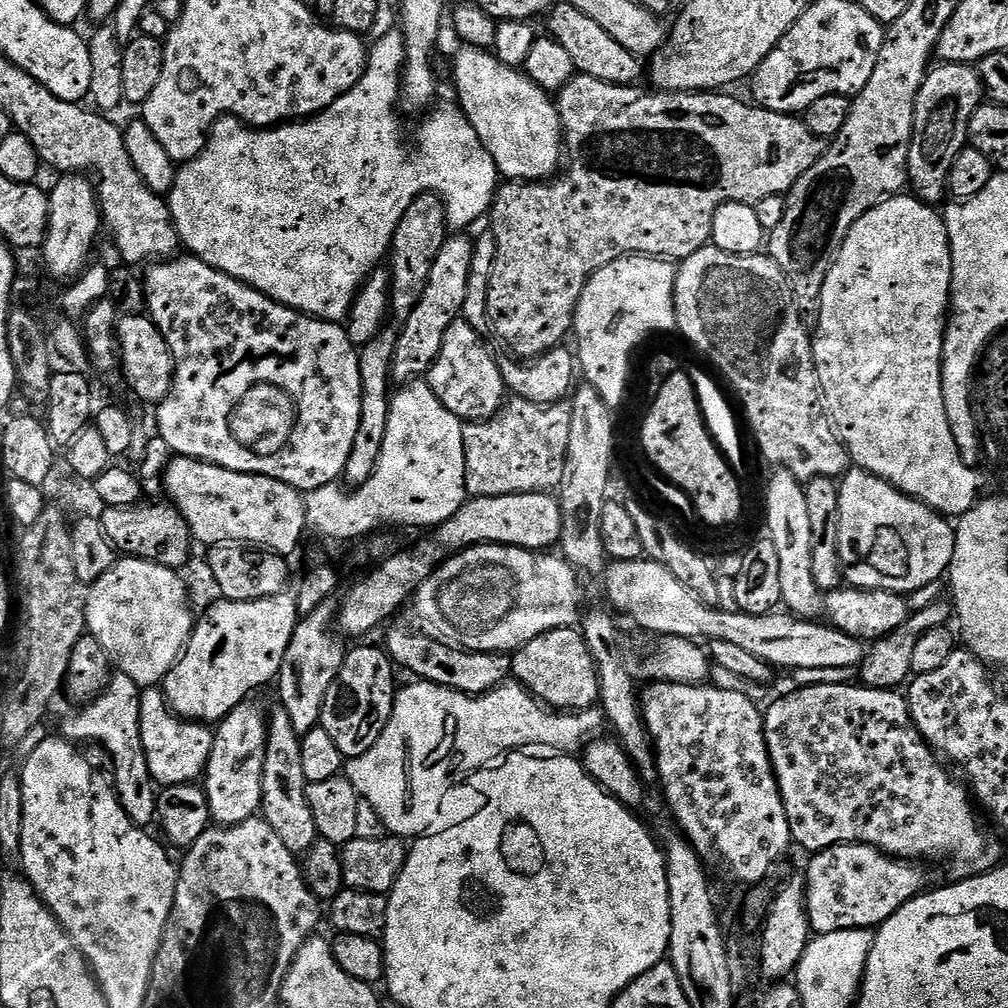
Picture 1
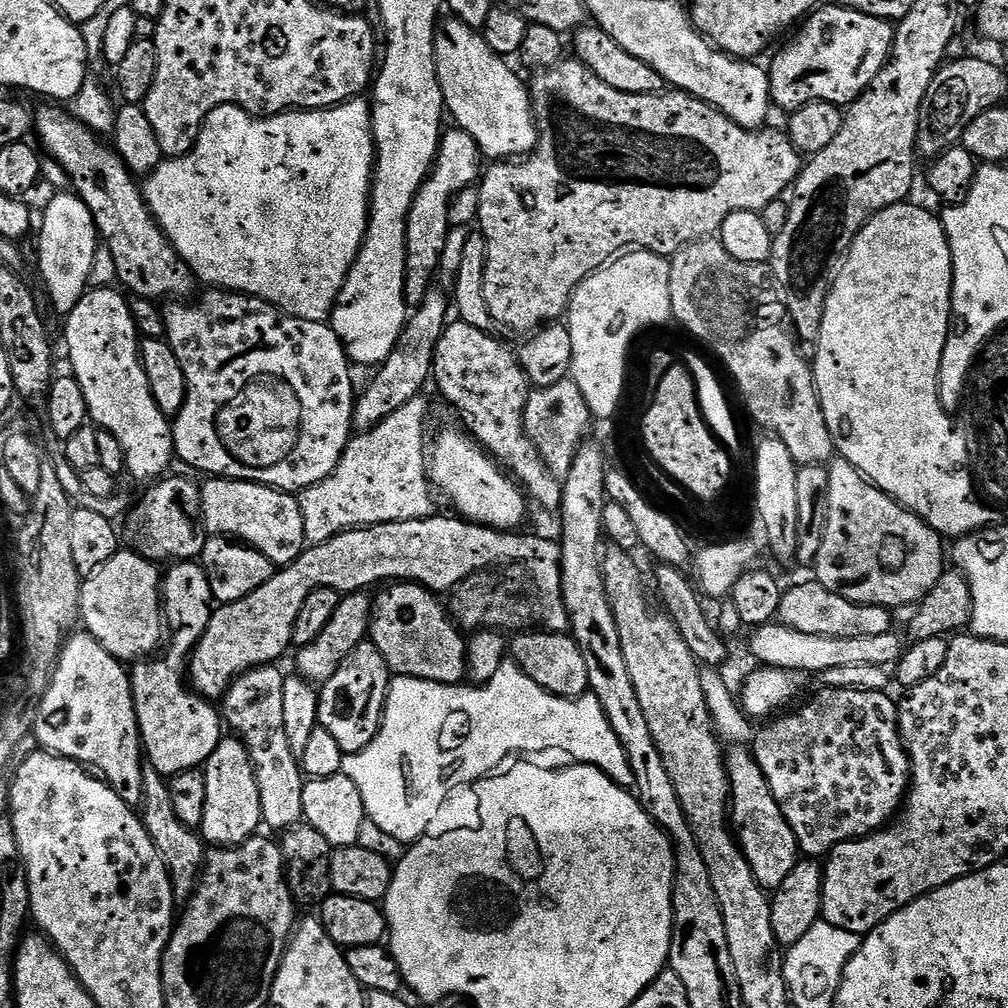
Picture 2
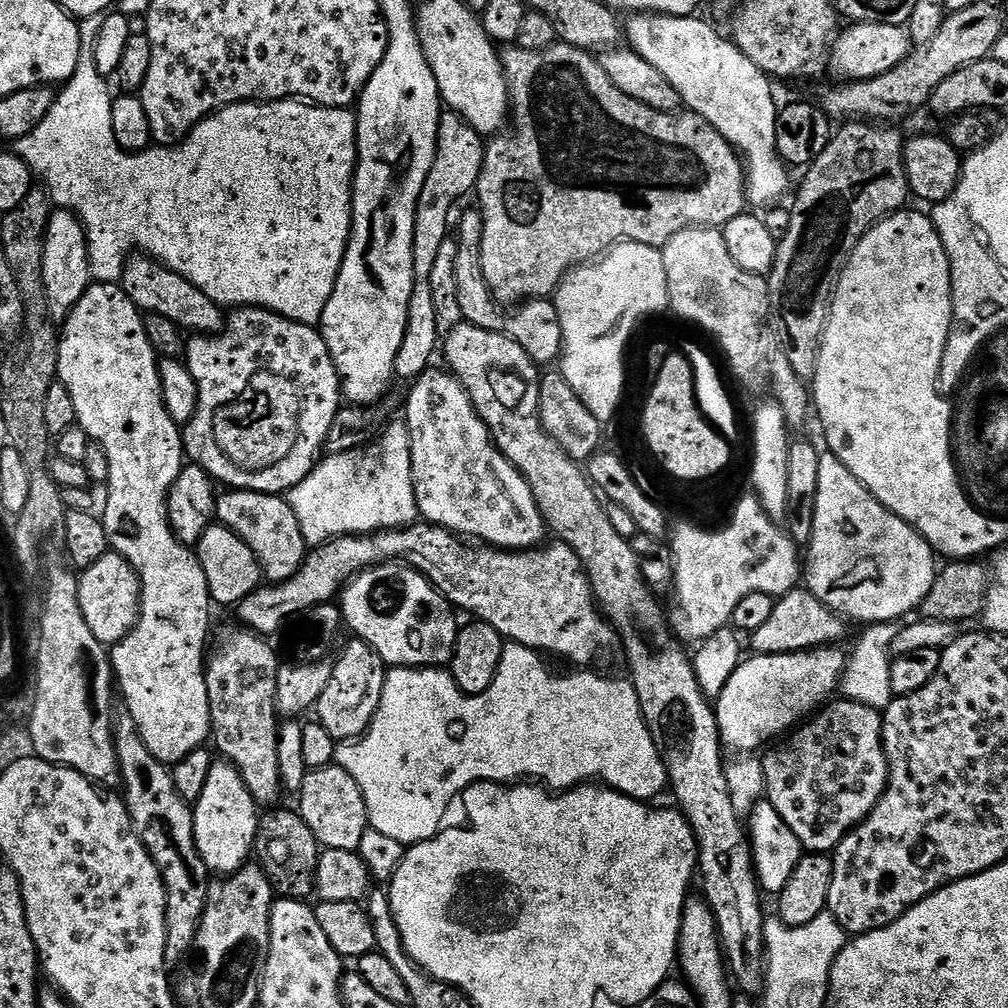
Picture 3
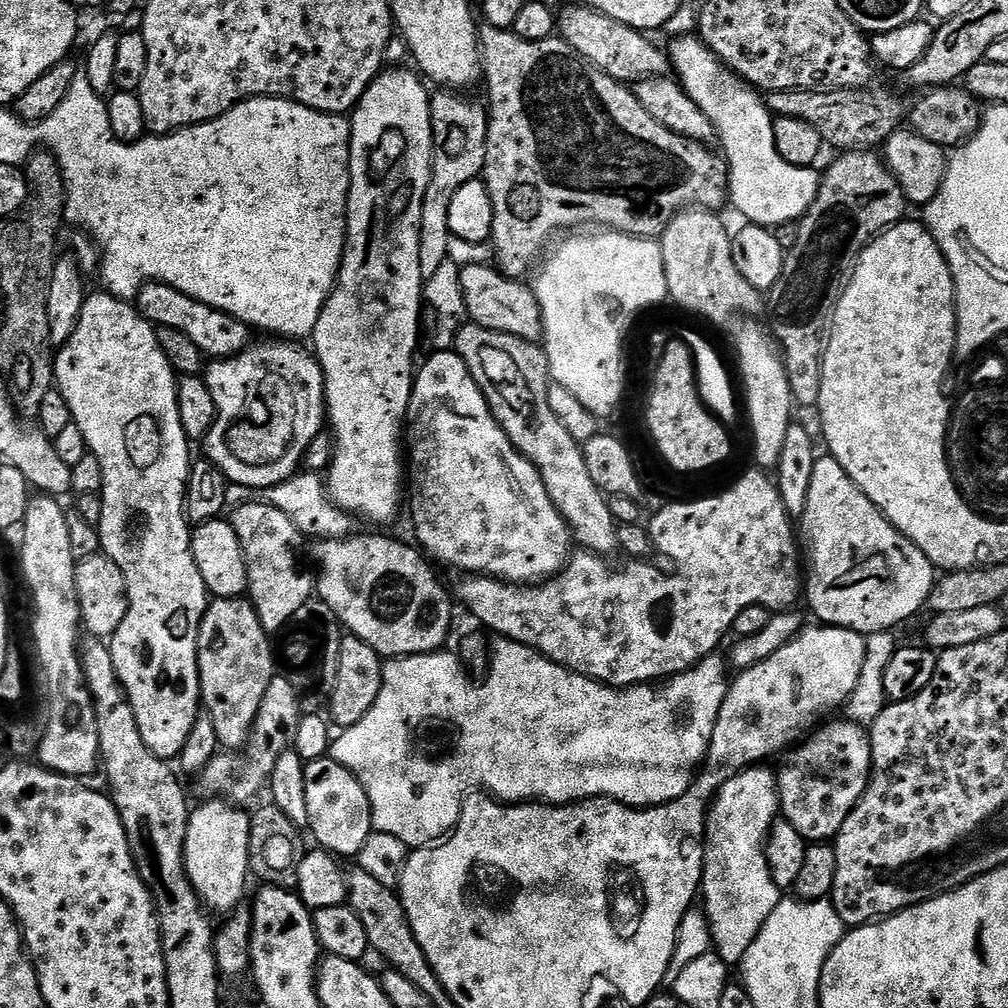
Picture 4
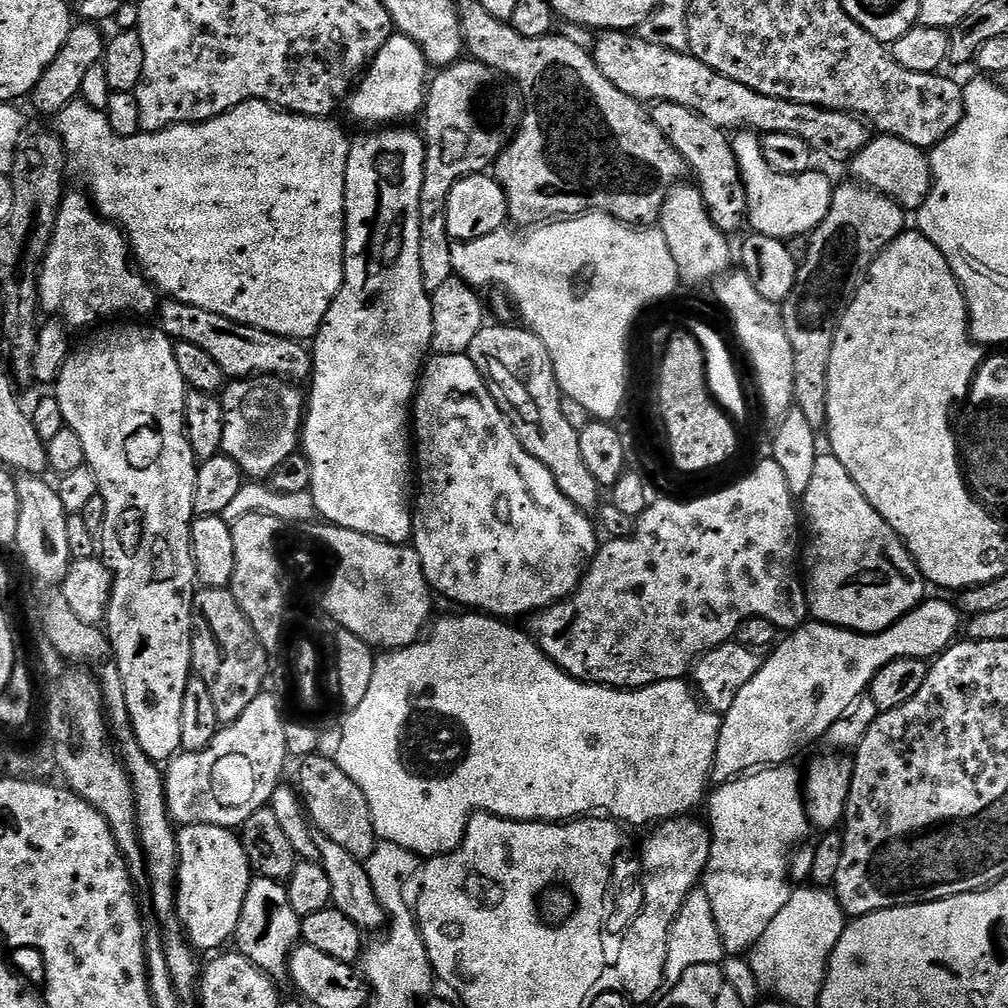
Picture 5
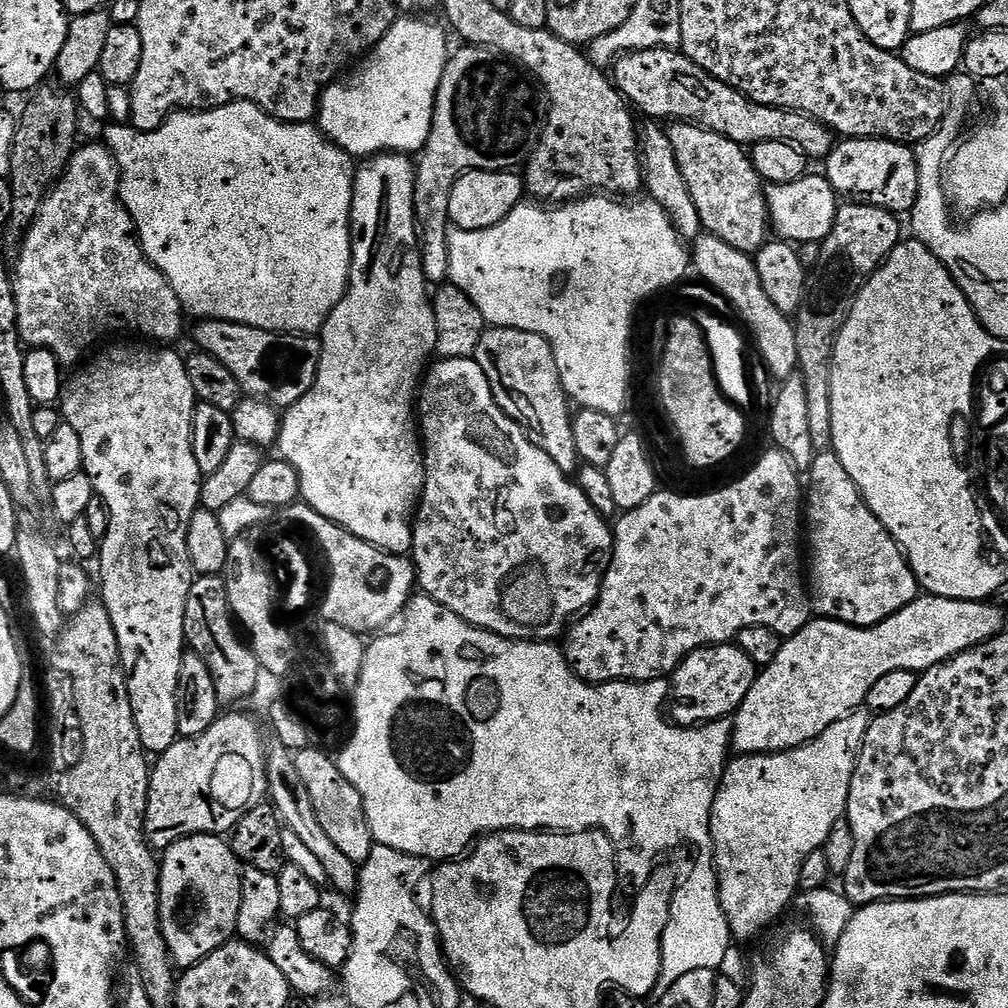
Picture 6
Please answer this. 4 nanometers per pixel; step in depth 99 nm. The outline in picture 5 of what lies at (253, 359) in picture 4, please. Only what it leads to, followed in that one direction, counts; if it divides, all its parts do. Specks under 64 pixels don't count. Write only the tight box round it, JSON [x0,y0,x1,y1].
[222,374,306,478]

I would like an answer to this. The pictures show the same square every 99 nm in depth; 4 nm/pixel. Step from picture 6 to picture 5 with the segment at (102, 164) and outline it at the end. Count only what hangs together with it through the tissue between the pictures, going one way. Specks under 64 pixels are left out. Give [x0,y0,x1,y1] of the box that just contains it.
[40,191,158,329]

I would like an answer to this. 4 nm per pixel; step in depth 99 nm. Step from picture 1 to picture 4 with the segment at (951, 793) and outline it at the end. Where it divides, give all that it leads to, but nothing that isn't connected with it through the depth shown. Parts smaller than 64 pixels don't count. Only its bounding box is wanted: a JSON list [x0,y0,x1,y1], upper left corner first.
[775,718,872,842]

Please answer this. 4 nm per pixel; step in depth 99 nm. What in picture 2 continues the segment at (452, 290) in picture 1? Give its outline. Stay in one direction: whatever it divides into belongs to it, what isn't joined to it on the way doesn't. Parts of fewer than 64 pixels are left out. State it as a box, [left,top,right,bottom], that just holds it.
[352,286,450,433]

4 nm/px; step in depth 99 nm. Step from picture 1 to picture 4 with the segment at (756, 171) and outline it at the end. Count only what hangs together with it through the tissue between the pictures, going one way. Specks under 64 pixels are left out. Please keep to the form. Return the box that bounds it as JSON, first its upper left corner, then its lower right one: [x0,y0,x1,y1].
[480,23,728,278]

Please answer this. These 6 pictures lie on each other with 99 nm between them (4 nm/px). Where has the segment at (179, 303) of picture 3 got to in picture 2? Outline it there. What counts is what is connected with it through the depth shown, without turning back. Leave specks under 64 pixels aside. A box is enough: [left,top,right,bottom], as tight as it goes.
[34,106,198,302]

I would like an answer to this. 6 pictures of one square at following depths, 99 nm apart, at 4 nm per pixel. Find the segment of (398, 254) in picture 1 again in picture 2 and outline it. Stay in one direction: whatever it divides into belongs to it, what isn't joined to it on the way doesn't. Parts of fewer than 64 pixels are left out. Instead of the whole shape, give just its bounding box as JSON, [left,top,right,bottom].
[404,126,482,306]

